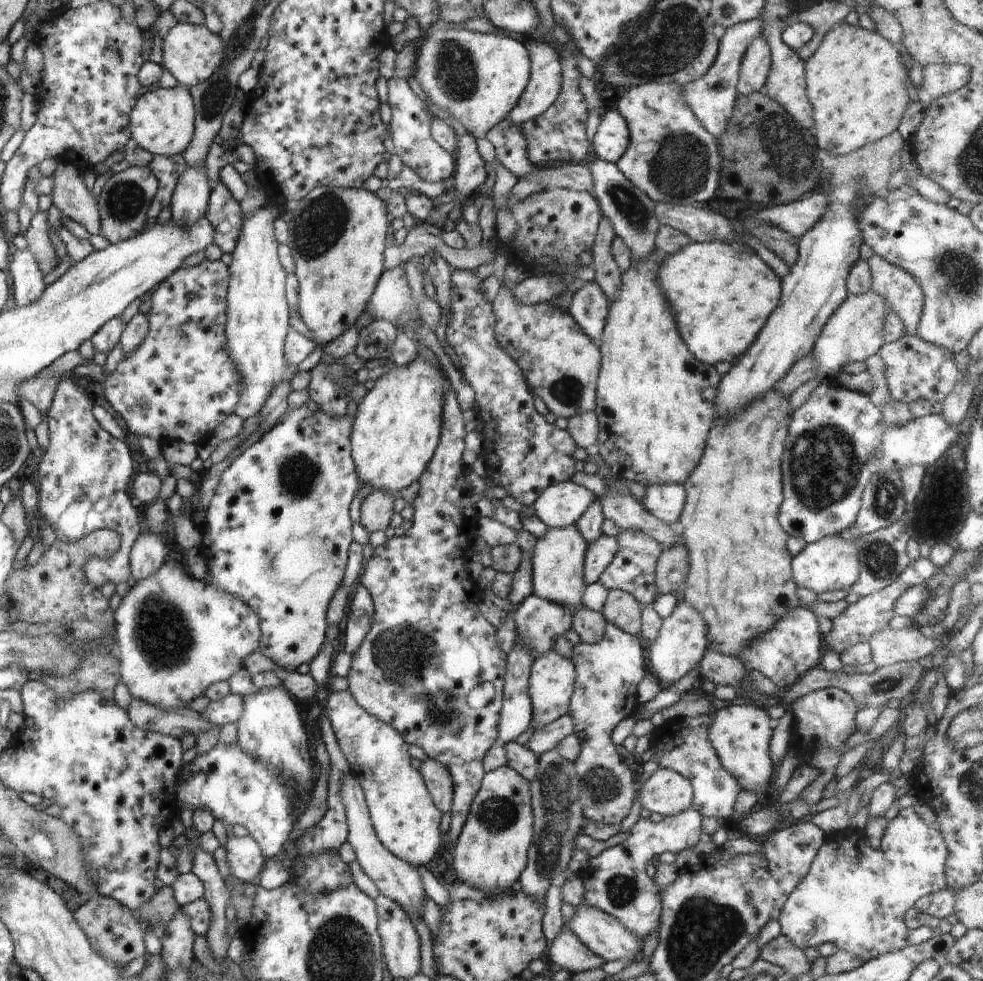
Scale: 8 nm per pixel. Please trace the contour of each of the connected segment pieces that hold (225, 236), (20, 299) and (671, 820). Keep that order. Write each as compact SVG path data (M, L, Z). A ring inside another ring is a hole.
M220 181L211 190L205 215L214 228L214 244L223 253L231 254L240 236L242 211L239 201Z
M16 249L8 273L12 276L12 303L16 307L36 302L46 290L47 285L42 280L44 275L28 249Z
M688 808L676 816L665 816L658 823L640 817L624 842L588 860L588 866L578 873L584 884L583 904L594 906L616 918L632 932L634 940L640 942L642 949L644 940L660 930L662 892L652 878L651 860L663 852L679 853L685 848L696 846L704 838L702 819L703 816L694 808Z

